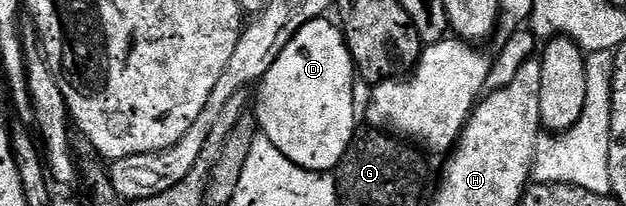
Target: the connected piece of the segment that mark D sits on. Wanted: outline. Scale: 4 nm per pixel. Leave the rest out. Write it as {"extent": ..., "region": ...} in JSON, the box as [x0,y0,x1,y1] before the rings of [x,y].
{"extent":[253,16,357,172],"region":[[[327,16],[315,18],[298,30],[293,40],[289,40],[289,44],[285,44],[285,52],[281,52],[281,56],[273,60],[273,68],[269,68],[269,72],[265,72],[265,76],[258,83],[259,99],[256,102],[254,99],[253,102],[255,121],[259,123],[262,137],[268,138],[293,164],[306,170],[320,172],[334,171],[357,133],[355,61],[351,59],[342,29],[332,19],[331,23],[329,19],[330,17]]]}

